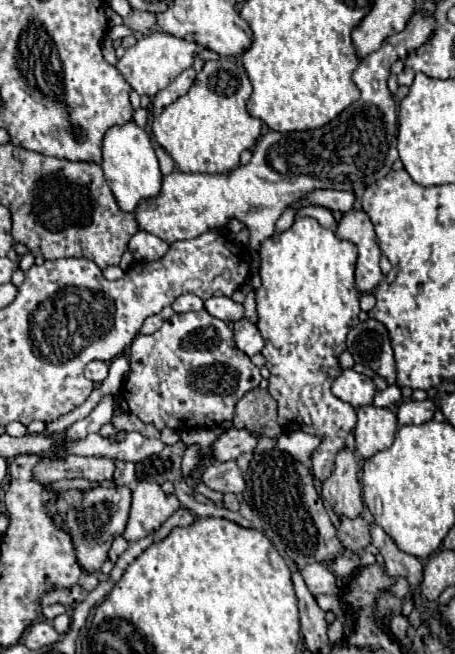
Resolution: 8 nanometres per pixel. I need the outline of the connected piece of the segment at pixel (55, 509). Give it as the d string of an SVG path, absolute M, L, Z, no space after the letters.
M96 486L90 490L64 490L46 504L46 512L52 516L54 524L70 534L74 540L74 552L80 568L84 572L98 572L102 562L108 558L112 540L126 530L128 512L130 512L130 490L118 486L114 490Z

